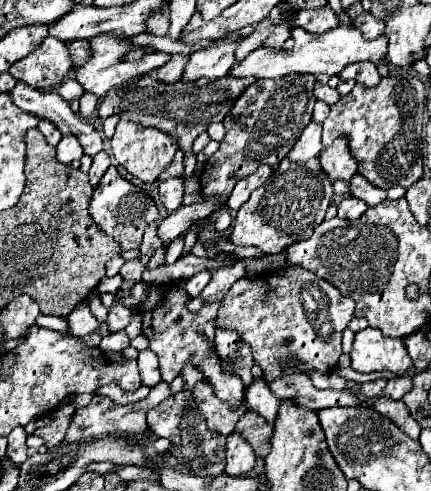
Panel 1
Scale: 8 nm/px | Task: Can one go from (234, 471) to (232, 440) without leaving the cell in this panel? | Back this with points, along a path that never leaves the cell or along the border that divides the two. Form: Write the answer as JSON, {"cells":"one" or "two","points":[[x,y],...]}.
{"cells":"one","points":[[238,459],[233,451]]}

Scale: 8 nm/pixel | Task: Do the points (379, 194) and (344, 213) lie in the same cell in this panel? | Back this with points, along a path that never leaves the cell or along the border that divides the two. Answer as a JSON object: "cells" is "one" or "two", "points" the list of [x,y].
{"cells":"two","points":[[351,195],[353,197],[356,197],[357,199],[361,199],[361,201],[367,203],[368,206]]}

